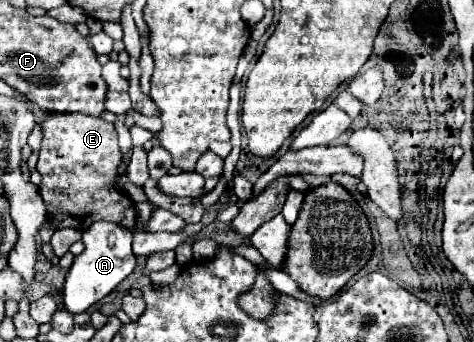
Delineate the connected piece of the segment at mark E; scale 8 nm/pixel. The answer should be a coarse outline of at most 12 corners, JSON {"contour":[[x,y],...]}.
{"contour":[[82,114],[42,122],[38,158],[52,230],[98,220],[132,230],[116,188],[112,122]]}

